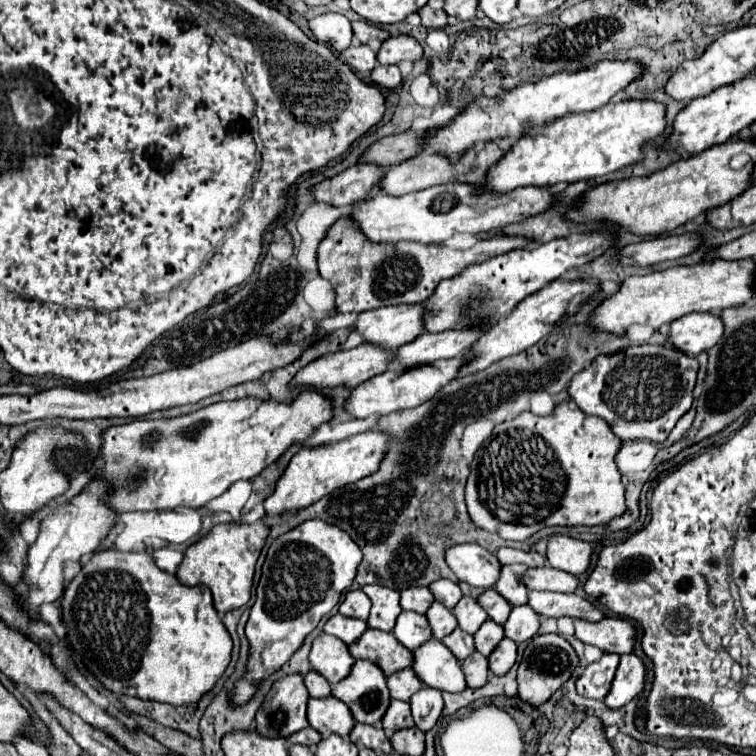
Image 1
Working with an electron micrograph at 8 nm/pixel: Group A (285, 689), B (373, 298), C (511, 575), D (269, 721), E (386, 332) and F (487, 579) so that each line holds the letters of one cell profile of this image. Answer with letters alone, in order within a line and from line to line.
A D
B
C
E
F

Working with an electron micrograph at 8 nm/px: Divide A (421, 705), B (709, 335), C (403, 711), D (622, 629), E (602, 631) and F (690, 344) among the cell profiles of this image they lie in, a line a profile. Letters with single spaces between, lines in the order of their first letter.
A
B F
C
D E

